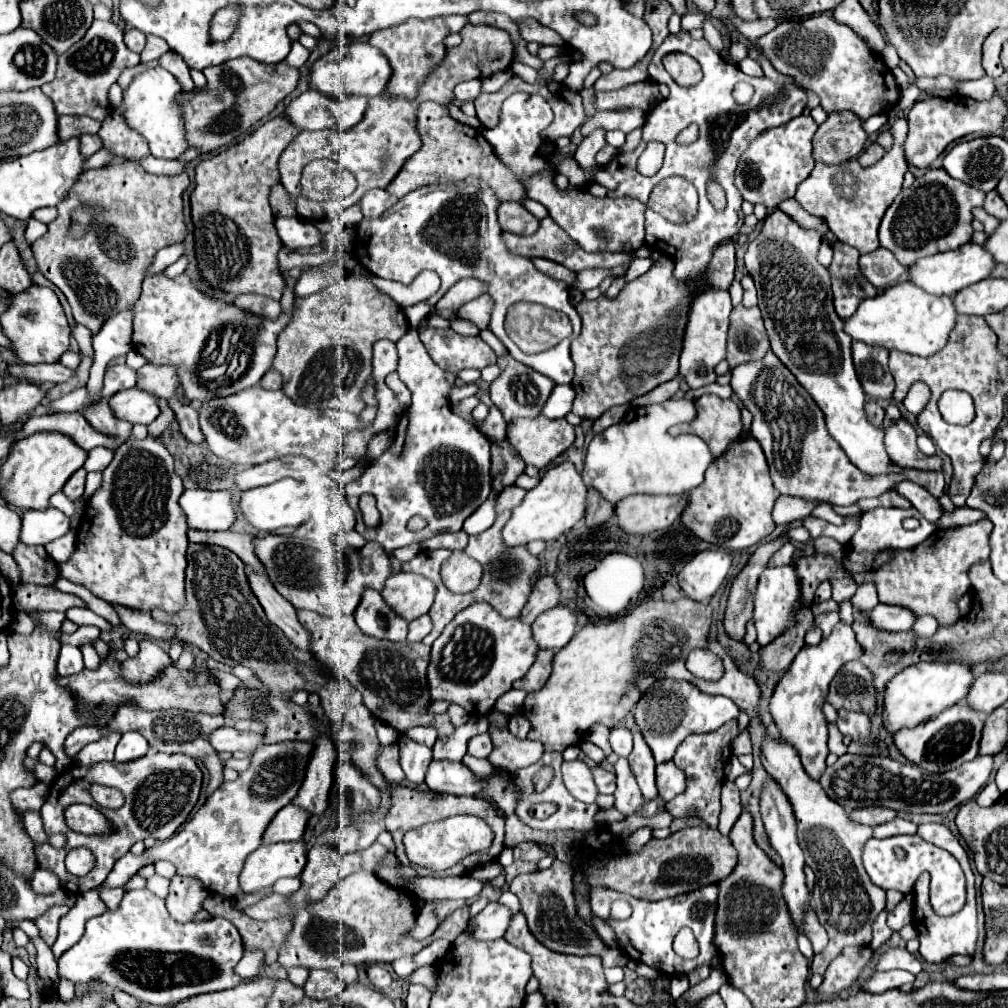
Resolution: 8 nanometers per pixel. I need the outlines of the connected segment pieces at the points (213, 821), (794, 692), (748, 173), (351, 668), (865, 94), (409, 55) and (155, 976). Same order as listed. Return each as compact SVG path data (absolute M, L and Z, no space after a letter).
M283 742L259 748L251 758L251 766L241 772L237 780L223 782L207 798L205 806L197 810L193 820L189 820L189 826L183 826L183 830L175 832L157 848L145 850L141 856L127 852L115 864L103 886L123 886L149 860L169 860L177 866L177 874L201 880L213 894L225 898L243 896L243 890L239 888L241 868L247 856L261 846L263 832L267 830L267 824L271 824L271 818L297 796L305 766L313 752L311 744L313 742Z
M839 622L833 632L821 640L817 646L805 646L791 668L781 676L771 702L769 710L773 714L773 720L779 726L781 738L791 742L801 756L805 772L813 778L819 780L823 776L825 768L825 758L829 754L827 750L827 720L823 714L823 704L827 702L827 692L831 680L837 676L839 668L843 668L845 662L857 660L863 656L863 648L855 640L855 632L849 624Z
M801 114L795 120L789 120L779 128L769 128L767 132L751 140L751 144L739 158L735 170L735 186L739 188L743 200L751 204L765 204L767 210L771 212L777 208L781 200L793 198L797 186L815 168L815 160L811 154L811 138L815 130L817 130L817 122L809 114L807 116Z
M297 610L299 622L311 632L311 650L313 654L333 670L333 674L339 678L347 678L353 688L361 690L363 704L369 708L369 712L379 718L381 722L389 724L393 730L405 732L415 726L427 726L429 722L437 722L437 718L443 720L443 728L449 726L447 714L435 716L429 712L431 694L427 688L427 664L431 658L431 648L427 648L421 642L407 644L407 642L389 642L389 640L377 640L371 636L365 636L353 616L345 616L337 624L341 632L319 632L317 618L321 618L315 612L309 610Z
M831 12L783 20L769 34L753 42L753 46L771 60L775 70L793 76L797 84L813 90L821 98L821 106L827 114L851 110L861 120L867 120L873 114L889 112L899 100L899 88L891 70L883 60L877 60L849 26L839 24Z
M443 16L443 18L431 18L431 20L407 20L399 26L391 26L371 34L369 42L389 58L393 68L393 76L387 84L387 92L393 96L415 98L425 76L445 56L443 38L451 32L459 32L465 24L467 24L467 16Z
M143 888L143 890L125 892L117 910L109 910L101 916L91 918L87 922L83 938L73 948L69 948L59 958L57 964L59 964L59 976L75 984L101 980L105 984L111 984L135 996L141 1002L169 1006L169 1004L177 1004L197 994L219 992L219 990L235 988L243 982L251 982L235 974L235 966L241 958L243 958L243 942L241 942L237 928L229 920L211 918L211 920L201 920L201 922L179 924L169 916L165 902L159 896L155 896L151 890Z

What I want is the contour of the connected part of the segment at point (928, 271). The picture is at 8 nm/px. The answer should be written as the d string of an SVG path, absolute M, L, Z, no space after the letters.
M969 242L957 250L947 250L947 252L939 252L935 256L929 256L929 258L923 258L919 260L917 264L913 264L909 268L909 278L913 284L921 286L925 292L929 294L935 294L935 296L955 296L959 290L975 284L975 282L981 282L985 278L991 278L993 270L995 270L995 258L979 244L975 242Z

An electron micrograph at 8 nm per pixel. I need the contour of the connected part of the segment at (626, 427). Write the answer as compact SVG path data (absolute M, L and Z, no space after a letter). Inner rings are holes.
M685 398L643 408L631 406L623 422L609 426L591 440L581 472L585 484L599 490L609 502L619 502L629 494L683 494L697 488L713 460L711 450L695 434L669 434L673 424L693 418L695 404Z

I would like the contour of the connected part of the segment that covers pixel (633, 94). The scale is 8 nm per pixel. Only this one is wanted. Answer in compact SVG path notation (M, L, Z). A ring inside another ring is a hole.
M645 80L637 84L629 84L625 88L613 92L595 92L595 110L621 110L627 106L639 106L649 110L661 100L657 82Z

